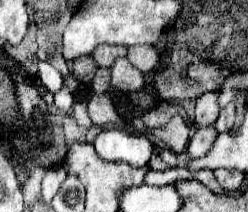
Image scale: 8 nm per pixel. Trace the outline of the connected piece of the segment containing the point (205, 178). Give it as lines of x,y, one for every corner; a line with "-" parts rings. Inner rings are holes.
200,169
200,171
196,171
196,173
192,173
188,179
196,179
196,181
200,181
202,185
206,185
210,191
214,191
214,193
226,193
220,185
218,185
218,181
216,181
216,177
214,177
214,171
210,169

